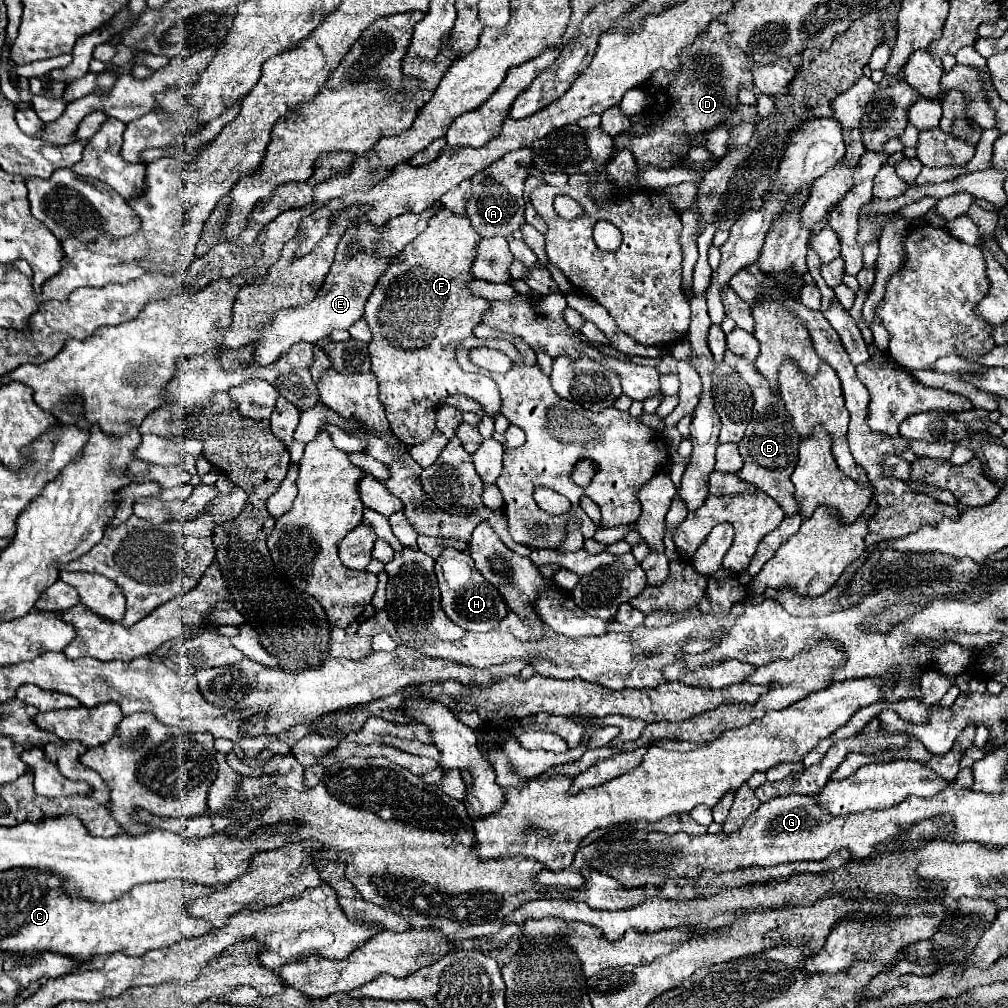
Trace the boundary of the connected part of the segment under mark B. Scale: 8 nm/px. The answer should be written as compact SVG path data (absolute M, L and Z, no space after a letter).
M727 351L724 363L733 367L747 381L747 385L751 387L751 393L755 397L753 419L747 427L743 441L739 443L739 453L745 461L743 469L739 471L739 477L743 481L755 483L761 491L765 491L769 497L773 497L779 503L779 507L785 511L785 515L797 515L799 503L793 497L795 487L791 483L791 473L797 465L797 451L799 451L801 437L799 437L799 433L795 433L795 427L791 425L791 417L783 405L783 399L777 389L775 389L775 393L771 393L771 385L767 385L767 381L763 381L763 377L759 377L759 371L755 369L755 365L751 361Z

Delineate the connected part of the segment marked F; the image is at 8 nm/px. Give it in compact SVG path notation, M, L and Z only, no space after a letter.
M439 209L429 219L429 227L401 251L391 267L379 277L373 293L365 303L363 319L369 323L373 339L369 343L371 371L379 381L379 399L385 405L385 415L389 419L393 435L407 447L415 447L431 437L435 431L435 413L439 403L449 395L469 395L495 417L501 407L499 387L485 373L465 373L455 357L459 341L473 335L473 329L481 323L483 313L489 309L489 301L475 297L469 289L471 265L477 257L477 245L481 237L475 233L467 215L455 215L449 209Z

